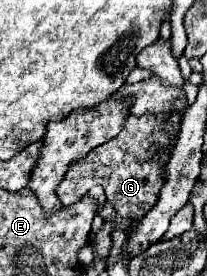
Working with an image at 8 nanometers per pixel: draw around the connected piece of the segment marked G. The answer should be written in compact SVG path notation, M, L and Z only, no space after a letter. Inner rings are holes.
M144 114L138 118L128 116L116 138L90 150L90 154L86 154L70 168L70 174L66 174L58 188L60 200L64 204L74 204L82 200L92 186L100 184L118 214L118 230L128 230L130 218L142 218L154 206L154 202L158 202L158 194L164 182L162 166L158 166L150 154L154 154L158 146L166 150L166 146L172 146L176 142L176 136L170 136L164 130L166 122L172 124L172 128L178 132L182 114Z

